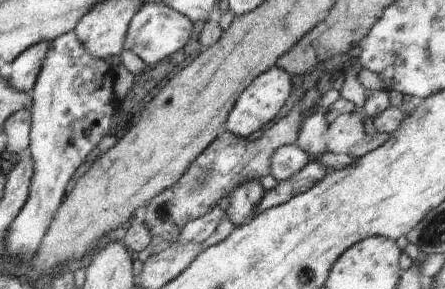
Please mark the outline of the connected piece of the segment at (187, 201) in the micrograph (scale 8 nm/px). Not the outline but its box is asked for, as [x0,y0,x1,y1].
[144,103,306,254]

